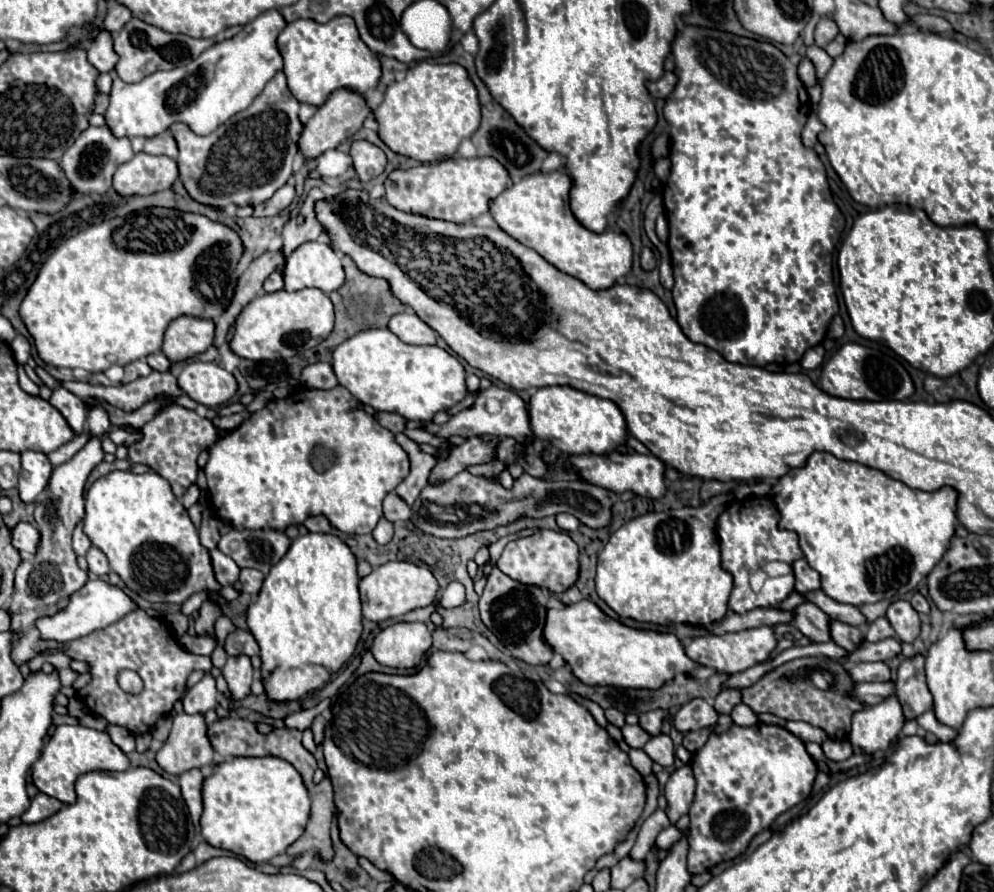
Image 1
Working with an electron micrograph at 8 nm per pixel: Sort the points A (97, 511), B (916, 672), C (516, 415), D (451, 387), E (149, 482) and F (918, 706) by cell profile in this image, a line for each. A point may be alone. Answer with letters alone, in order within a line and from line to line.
A E
B F
C
D

